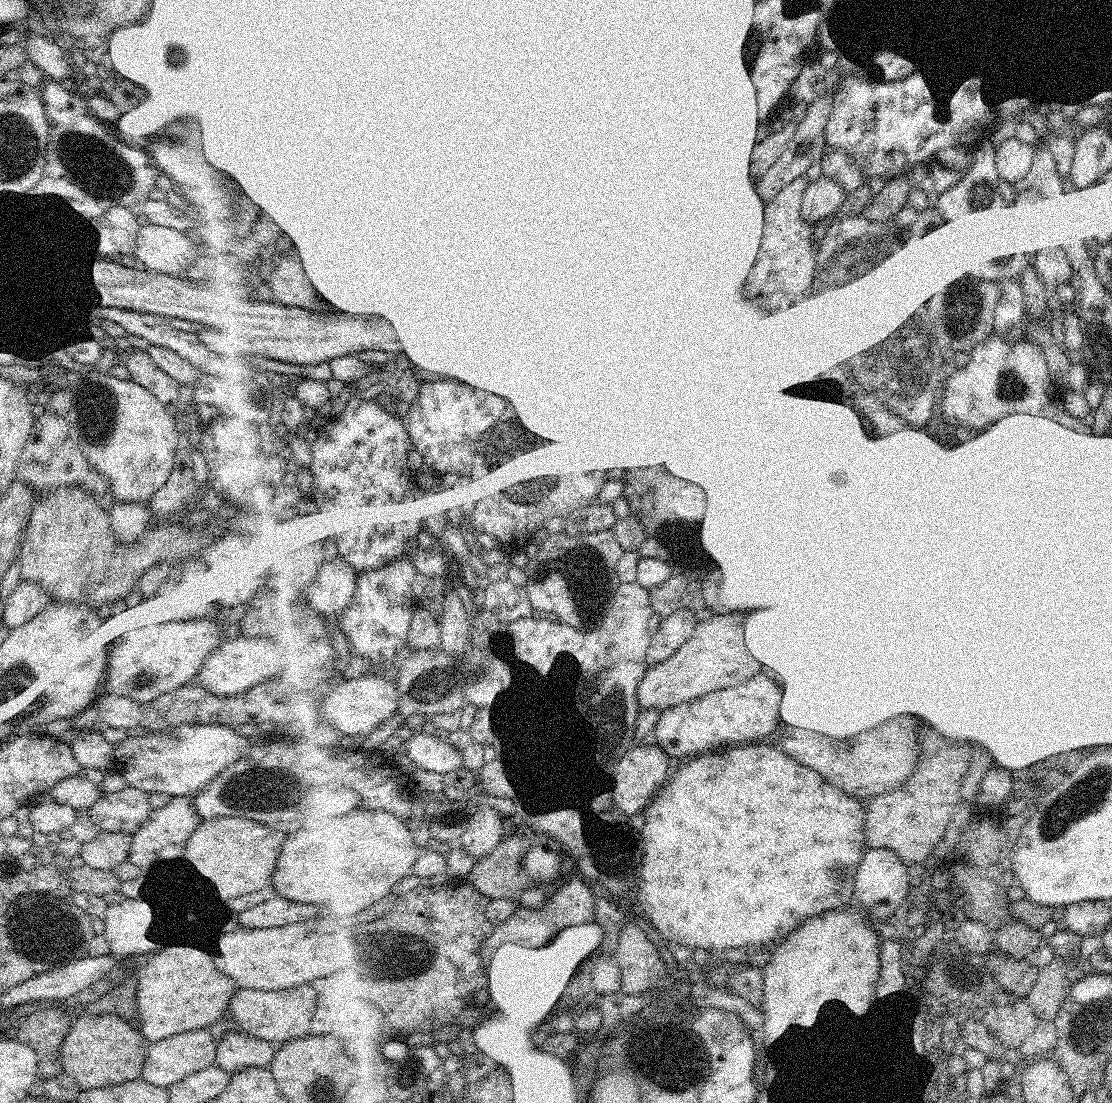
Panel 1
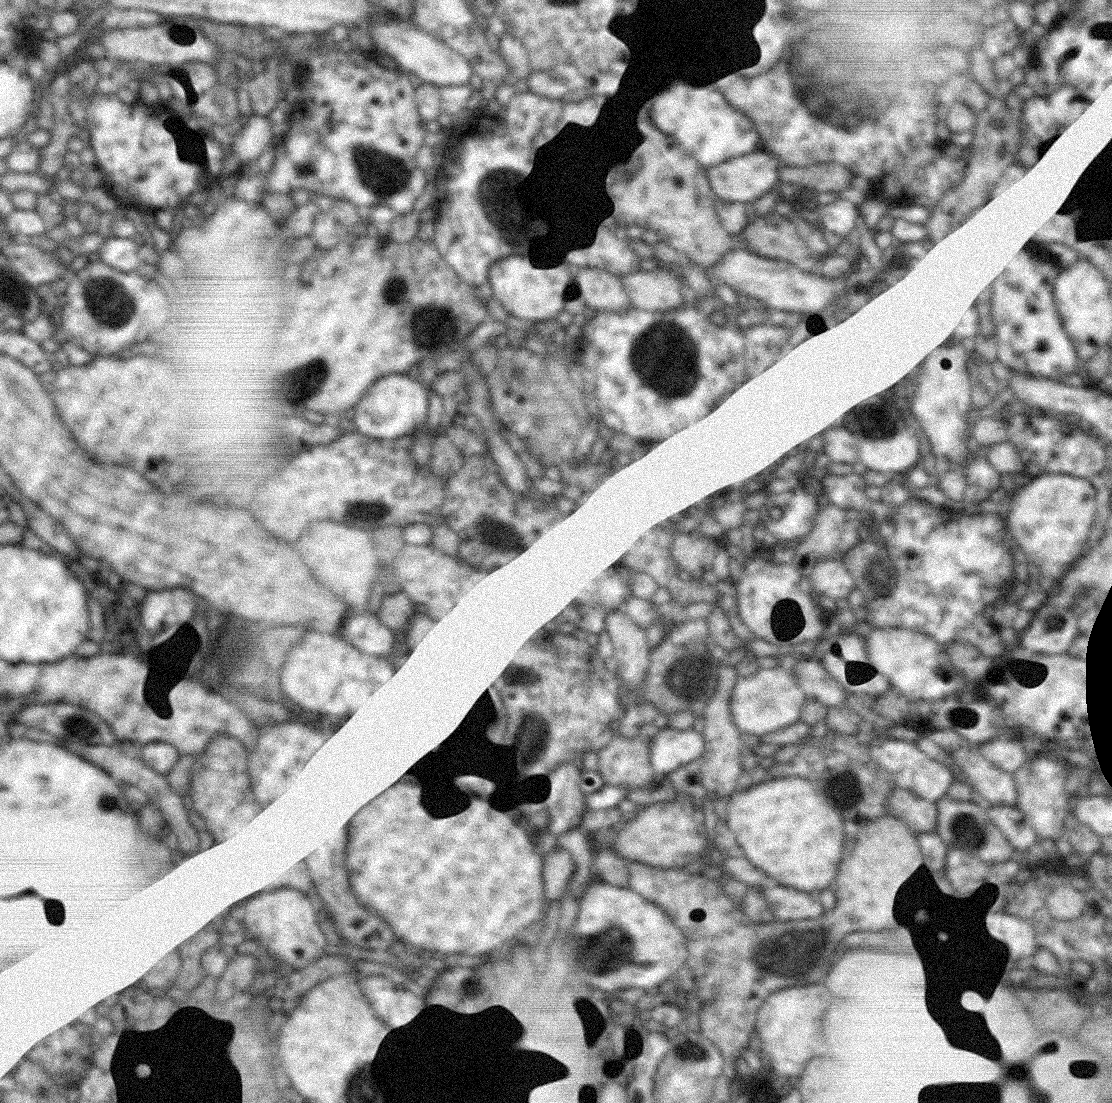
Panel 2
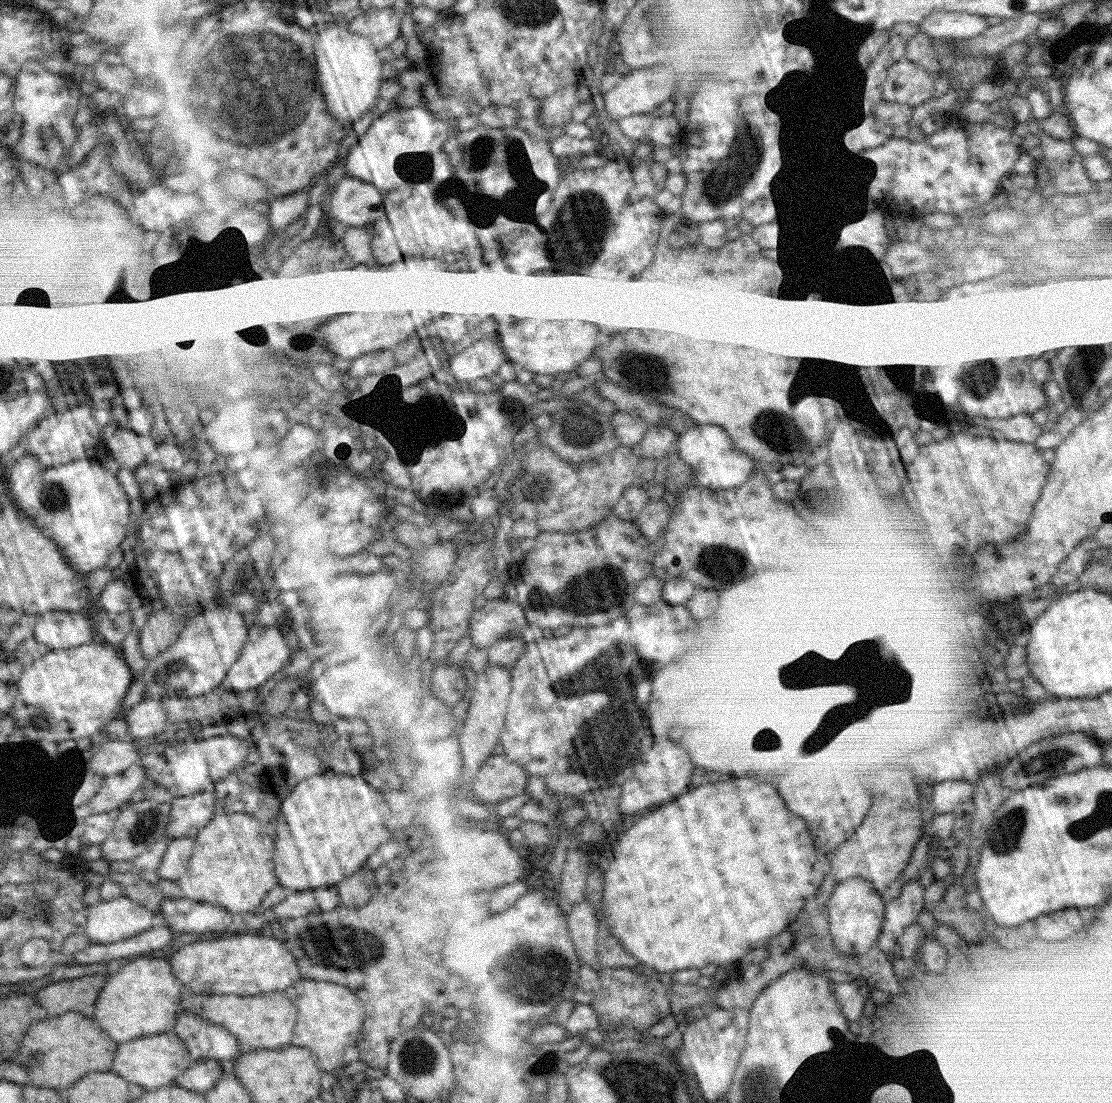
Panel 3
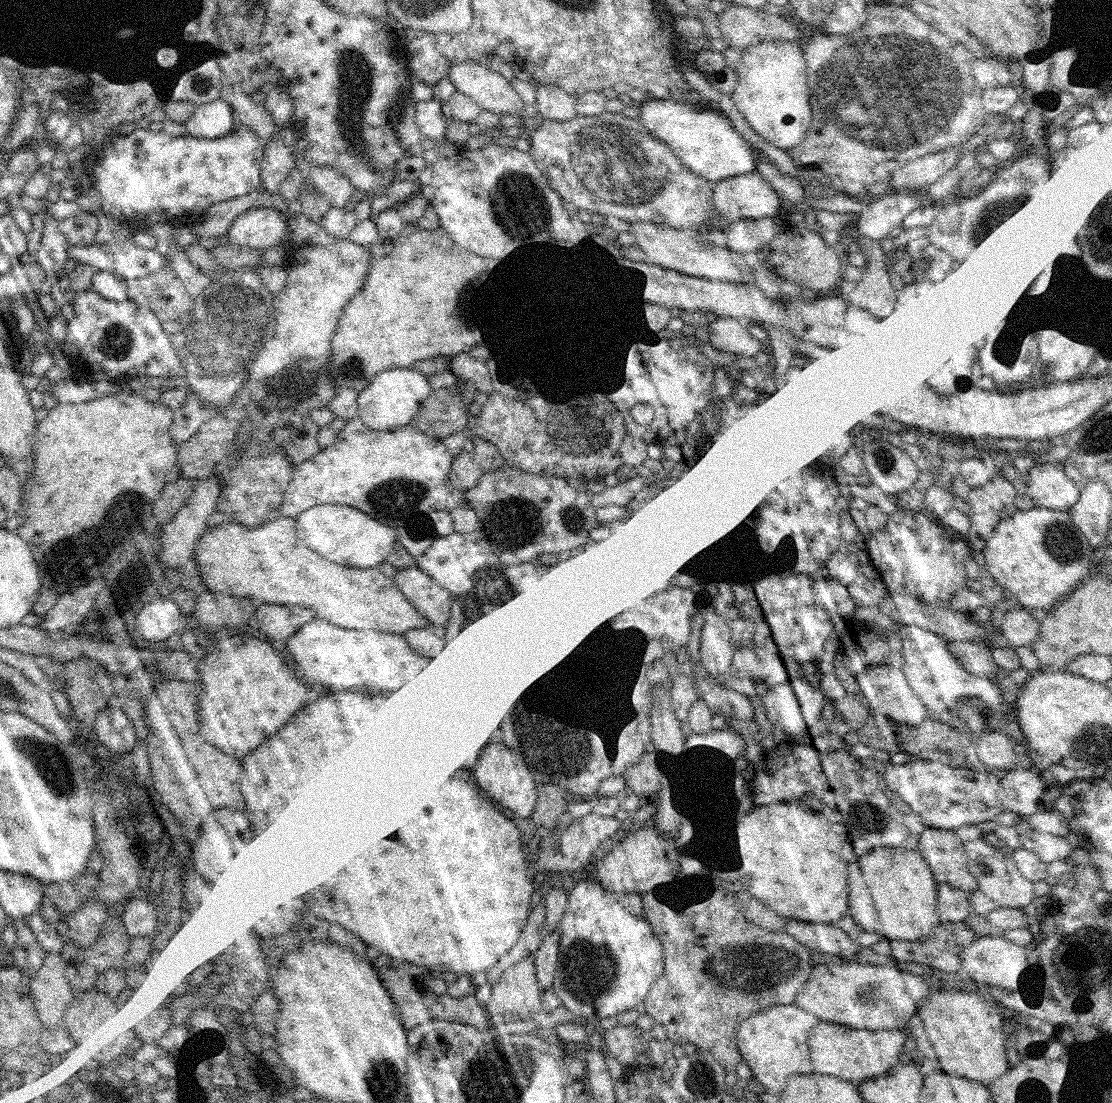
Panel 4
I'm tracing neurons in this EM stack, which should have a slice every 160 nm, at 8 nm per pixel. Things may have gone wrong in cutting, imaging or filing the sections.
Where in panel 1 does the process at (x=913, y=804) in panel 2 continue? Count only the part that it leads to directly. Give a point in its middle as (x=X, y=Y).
(x=158, y=843)

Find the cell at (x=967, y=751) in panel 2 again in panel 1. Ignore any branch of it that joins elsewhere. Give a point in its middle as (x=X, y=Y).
(x=50, y=818)

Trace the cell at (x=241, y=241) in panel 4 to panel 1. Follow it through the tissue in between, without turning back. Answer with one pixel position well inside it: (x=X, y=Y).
(x=819, y=198)

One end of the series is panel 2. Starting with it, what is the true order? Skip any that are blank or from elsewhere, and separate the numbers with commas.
2, 3, 4, 1

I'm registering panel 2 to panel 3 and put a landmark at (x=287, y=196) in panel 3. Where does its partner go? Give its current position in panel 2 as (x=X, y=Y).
(x=807, y=178)

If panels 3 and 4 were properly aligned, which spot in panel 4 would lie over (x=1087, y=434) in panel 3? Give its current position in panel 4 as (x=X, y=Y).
(x=6, y=382)

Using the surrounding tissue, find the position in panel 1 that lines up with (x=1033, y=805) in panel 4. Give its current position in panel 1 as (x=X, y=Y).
(x=78, y=766)

